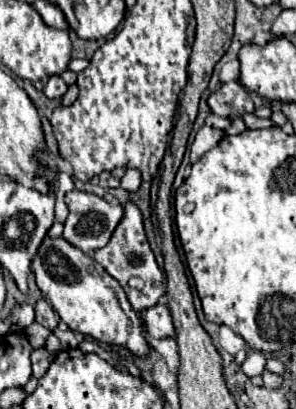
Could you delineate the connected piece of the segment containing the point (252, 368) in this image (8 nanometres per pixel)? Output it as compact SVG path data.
M247 350L247 360L241 364L241 368L245 370L245 374L249 378L253 378L253 376L259 376L265 372L265 364L267 364L267 358L261 352Z

